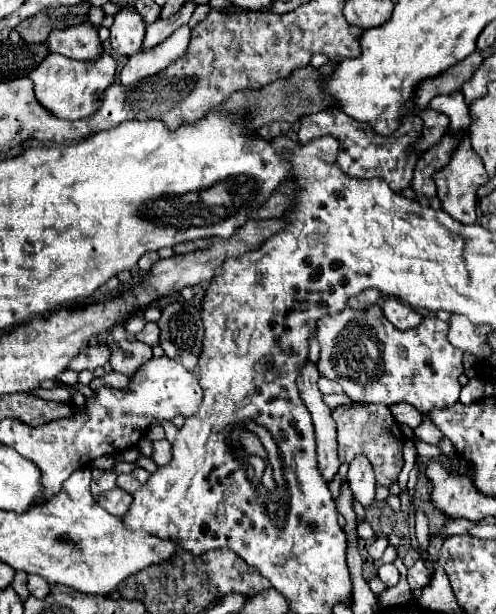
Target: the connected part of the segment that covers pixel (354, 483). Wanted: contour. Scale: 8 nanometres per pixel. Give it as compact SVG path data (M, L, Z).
M356 457L350 463L350 471L348 471L348 479L350 479L350 487L354 491L354 497L358 503L362 503L364 507L370 507L374 503L374 473L372 473L372 465L368 465L366 457Z

